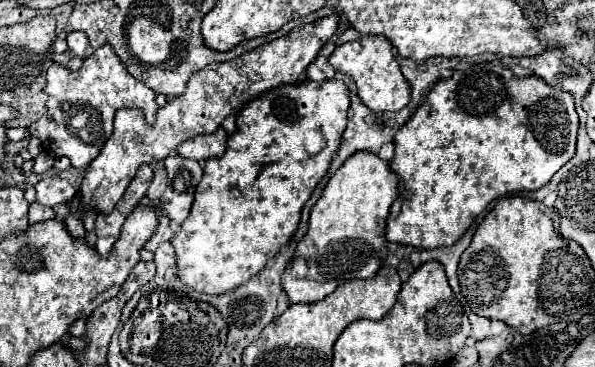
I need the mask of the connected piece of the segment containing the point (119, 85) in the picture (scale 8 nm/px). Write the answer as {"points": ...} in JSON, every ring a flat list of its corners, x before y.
{"points":[[104,45,86,57,78,71,68,71,66,67,54,63,46,77,48,85,44,93,48,95,48,113,30,125,30,135,38,137,42,147,46,147,50,153,68,157,72,167,84,167,98,157,100,149,112,133,112,121,118,109,138,107,144,111,146,121,150,125,154,123,158,109,154,101,156,93,126,71,126,65,118,59,110,45]]}

